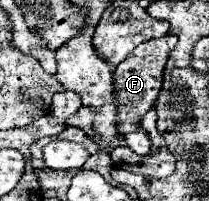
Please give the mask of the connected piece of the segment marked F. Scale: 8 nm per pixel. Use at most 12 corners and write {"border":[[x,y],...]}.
{"border":[[178,38],[134,48],[114,72],[116,130],[150,152],[138,124],[158,98]]}

